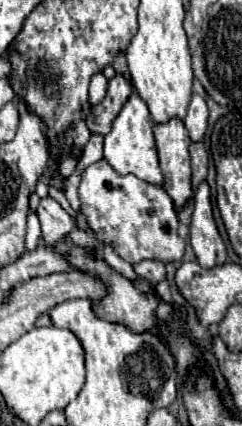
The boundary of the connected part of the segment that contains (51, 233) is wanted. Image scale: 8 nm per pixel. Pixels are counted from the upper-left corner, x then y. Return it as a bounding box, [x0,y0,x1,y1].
[38,197,76,245]

